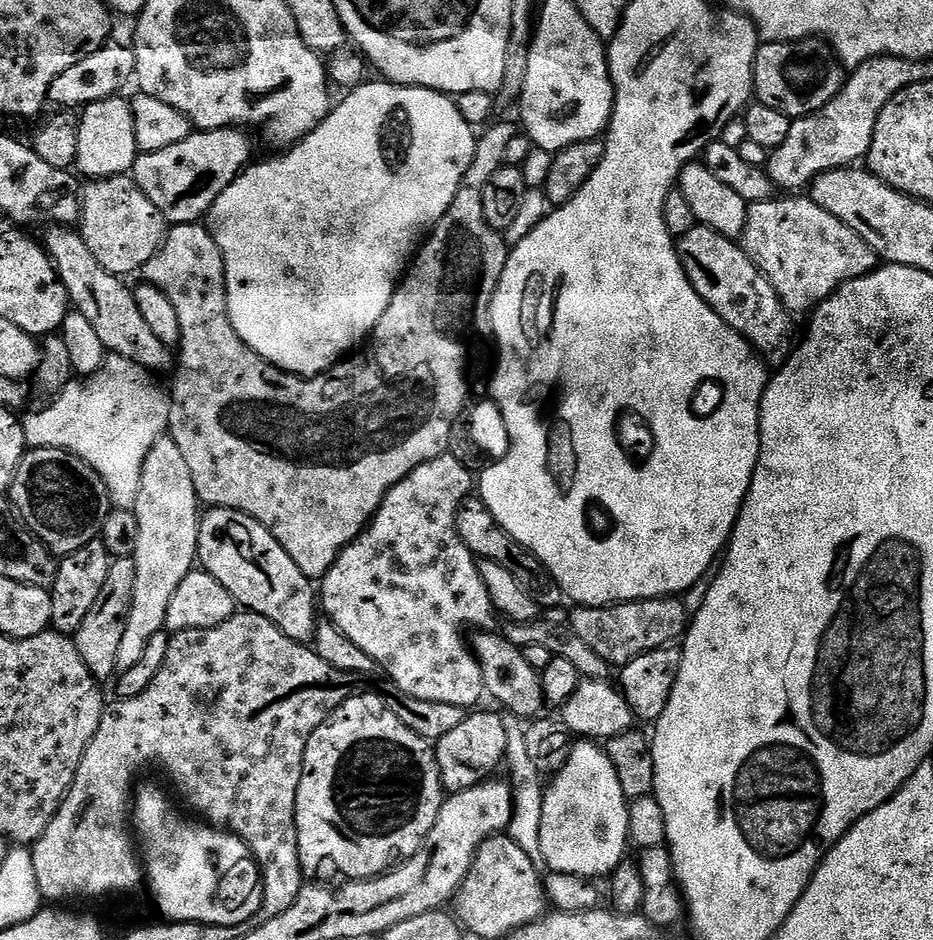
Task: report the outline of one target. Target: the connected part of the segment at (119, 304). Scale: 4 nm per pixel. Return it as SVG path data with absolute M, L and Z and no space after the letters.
M52 226L47 229L48 237L42 243L52 264L56 267L62 286L66 286L71 307L82 314L94 326L98 338L102 338L105 349L113 356L130 358L130 362L141 364L153 374L164 372L172 364L169 345L158 342L158 337L151 332L150 325L142 318L138 310L135 291L127 288L121 277L110 274L90 254L90 246L81 238L79 231L69 230L64 226Z

